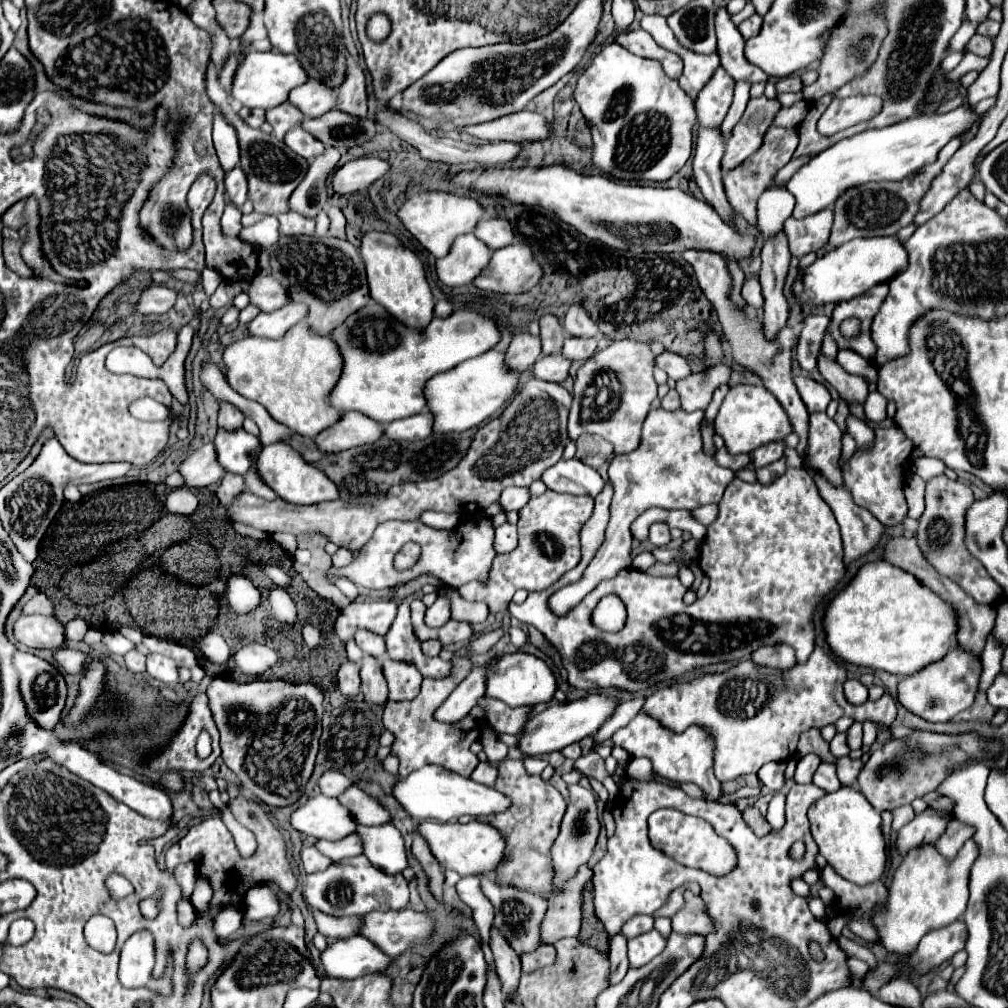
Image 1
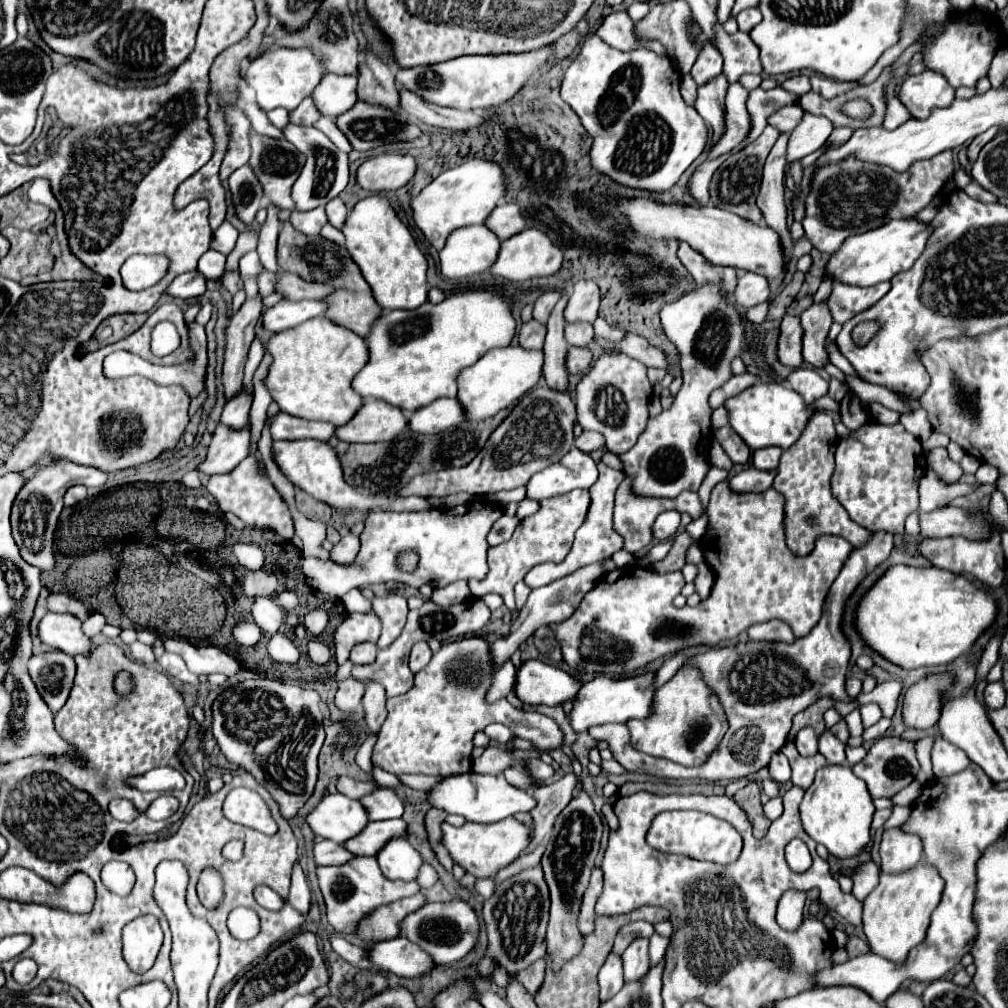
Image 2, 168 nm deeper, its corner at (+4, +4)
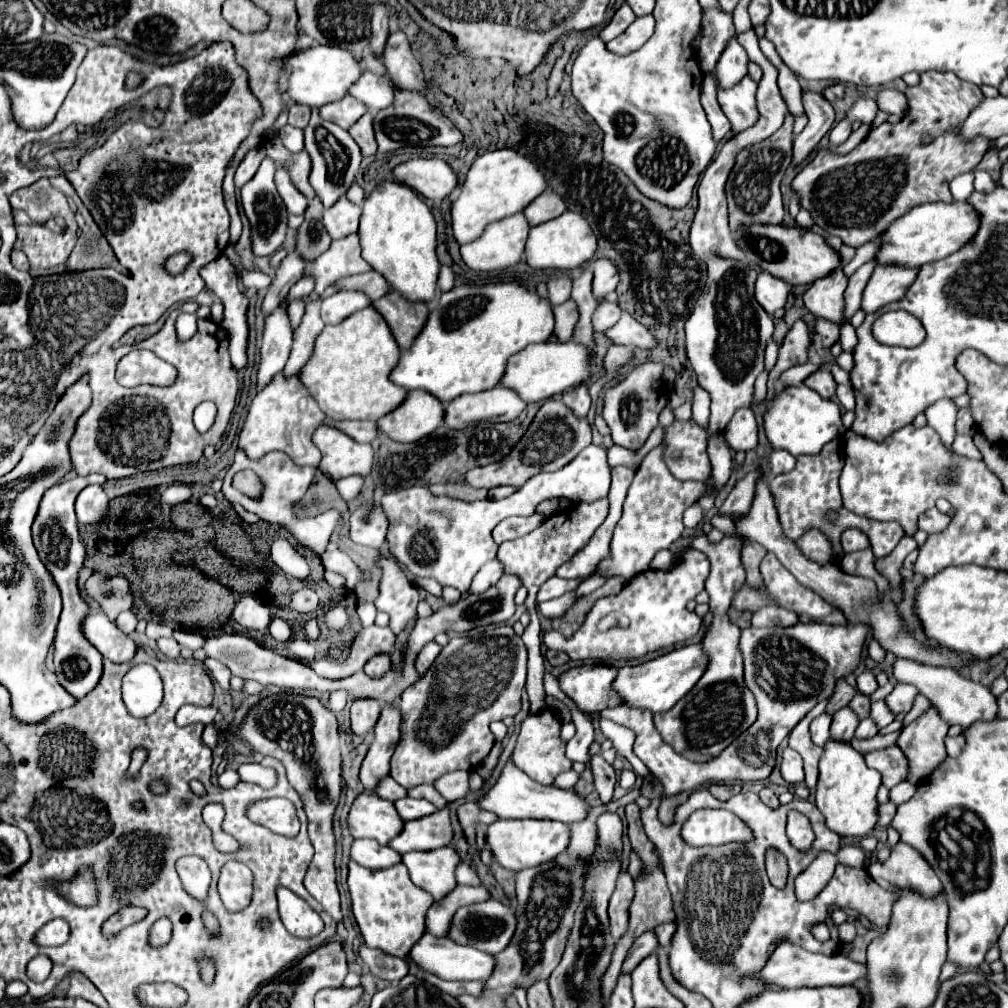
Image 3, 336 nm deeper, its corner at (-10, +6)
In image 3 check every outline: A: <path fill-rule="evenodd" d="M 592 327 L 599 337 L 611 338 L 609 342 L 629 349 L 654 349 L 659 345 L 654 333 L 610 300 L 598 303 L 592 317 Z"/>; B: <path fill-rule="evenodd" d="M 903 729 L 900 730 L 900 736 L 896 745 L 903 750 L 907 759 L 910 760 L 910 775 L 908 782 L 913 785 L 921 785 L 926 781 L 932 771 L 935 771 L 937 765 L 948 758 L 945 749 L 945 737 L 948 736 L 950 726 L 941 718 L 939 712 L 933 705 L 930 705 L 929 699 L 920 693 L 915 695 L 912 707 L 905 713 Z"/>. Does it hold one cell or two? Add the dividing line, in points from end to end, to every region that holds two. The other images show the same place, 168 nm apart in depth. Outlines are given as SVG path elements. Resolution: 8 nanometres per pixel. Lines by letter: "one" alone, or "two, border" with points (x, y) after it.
A: two, border (622, 311), (618, 320), (603, 336)
B: two, border (930, 705), (917, 716), (905, 725)

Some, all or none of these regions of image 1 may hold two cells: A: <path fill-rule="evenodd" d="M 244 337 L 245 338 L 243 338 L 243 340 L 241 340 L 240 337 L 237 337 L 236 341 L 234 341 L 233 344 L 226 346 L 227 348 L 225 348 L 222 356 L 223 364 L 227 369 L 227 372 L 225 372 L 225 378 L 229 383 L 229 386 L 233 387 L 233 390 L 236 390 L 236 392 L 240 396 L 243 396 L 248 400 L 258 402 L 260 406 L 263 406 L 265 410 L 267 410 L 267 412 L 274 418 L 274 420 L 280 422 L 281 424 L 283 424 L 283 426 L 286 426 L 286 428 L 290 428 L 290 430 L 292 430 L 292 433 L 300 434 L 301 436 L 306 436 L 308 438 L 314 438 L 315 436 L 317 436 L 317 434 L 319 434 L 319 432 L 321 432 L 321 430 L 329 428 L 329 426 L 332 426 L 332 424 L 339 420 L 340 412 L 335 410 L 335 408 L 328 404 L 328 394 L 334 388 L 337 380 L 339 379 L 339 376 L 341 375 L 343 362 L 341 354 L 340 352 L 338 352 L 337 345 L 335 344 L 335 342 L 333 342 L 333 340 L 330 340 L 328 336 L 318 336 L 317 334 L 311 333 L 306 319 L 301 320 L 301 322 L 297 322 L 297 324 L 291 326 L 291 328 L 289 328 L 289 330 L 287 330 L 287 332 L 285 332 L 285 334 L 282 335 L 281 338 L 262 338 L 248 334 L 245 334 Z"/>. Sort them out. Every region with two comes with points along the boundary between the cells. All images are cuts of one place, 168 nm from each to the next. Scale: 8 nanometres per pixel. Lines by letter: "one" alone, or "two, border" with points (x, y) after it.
A: one

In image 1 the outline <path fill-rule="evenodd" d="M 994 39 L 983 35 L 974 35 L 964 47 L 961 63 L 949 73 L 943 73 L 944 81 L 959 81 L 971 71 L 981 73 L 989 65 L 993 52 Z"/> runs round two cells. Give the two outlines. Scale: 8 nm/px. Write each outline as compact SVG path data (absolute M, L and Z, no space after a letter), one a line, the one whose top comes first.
M974 35L964 47L964 53L977 54L981 57L991 57L994 39L983 35Z
M964 53L961 63L954 68L953 71L949 73L943 73L942 79L944 81L959 81L962 79L962 77L964 77L964 75L966 75L966 73L971 71L977 71L977 73L981 73L982 70L985 70L985 68L989 65L990 61L990 57L981 57L977 56L977 54Z

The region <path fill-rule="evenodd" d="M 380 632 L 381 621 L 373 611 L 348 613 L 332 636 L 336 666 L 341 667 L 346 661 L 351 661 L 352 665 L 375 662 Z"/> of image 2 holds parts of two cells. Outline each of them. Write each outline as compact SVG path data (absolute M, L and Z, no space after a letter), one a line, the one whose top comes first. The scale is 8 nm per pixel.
M373 611L348 613L332 636L336 666L348 661L351 649L362 642L377 643L381 632L381 621Z
M362 642L351 649L348 661L351 661L352 665L368 665L375 662L377 653L376 643Z

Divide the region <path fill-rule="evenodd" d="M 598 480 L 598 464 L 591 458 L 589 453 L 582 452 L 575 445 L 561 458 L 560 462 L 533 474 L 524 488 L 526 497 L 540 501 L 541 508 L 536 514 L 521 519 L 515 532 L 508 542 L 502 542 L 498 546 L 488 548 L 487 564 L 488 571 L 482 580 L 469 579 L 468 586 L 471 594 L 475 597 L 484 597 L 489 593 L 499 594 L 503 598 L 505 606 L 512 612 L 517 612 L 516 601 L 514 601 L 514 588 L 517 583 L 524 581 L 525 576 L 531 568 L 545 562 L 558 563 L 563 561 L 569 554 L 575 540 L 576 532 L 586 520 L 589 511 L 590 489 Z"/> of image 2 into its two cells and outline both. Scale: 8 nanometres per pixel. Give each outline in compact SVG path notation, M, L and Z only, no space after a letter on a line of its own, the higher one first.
M575 445L560 462L533 474L524 488L526 497L542 501L576 489L591 489L598 480L598 464Z
M576 489L568 494L558 495L553 498L546 498L540 501L541 508L536 514L521 519L515 532L511 536L508 542L502 542L498 546L488 548L487 564L488 571L485 578L482 580L469 579L468 586L471 590L471 594L475 597L484 597L489 593L499 594L503 598L505 606L512 612L517 612L516 601L514 601L514 588L517 583L524 581L525 576L531 568L538 564L545 562L558 563L563 561L567 554L569 554L572 544L575 540L576 532L580 526L586 520L586 516L589 511L590 489Z

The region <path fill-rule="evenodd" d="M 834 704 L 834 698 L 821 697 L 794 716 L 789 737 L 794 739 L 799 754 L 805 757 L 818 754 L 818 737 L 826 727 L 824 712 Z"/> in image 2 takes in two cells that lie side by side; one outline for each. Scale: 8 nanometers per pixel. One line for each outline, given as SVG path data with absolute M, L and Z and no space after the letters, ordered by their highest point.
M821 697L817 702L805 708L805 710L798 712L792 720L792 727L789 737L795 738L797 733L804 726L812 726L817 736L819 737L823 730L825 730L824 712L829 708L834 707L835 701L832 697Z
M804 726L794 738L799 754L809 757L818 754L818 736L812 726Z

